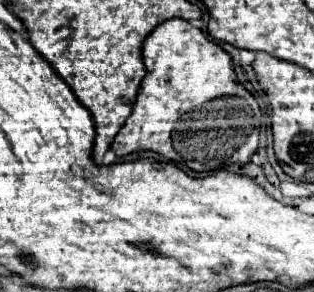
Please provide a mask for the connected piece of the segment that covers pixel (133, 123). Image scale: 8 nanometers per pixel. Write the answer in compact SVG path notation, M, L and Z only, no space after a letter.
M169 19L151 31L149 39L143 43L143 65L147 75L141 81L137 101L125 125L115 135L111 149L117 157L125 157L137 151L155 151L169 161L183 163L193 171L217 171L223 165L247 163L259 145L259 119L261 109L255 97L237 83L231 57L213 43L201 29L189 25L183 19Z

